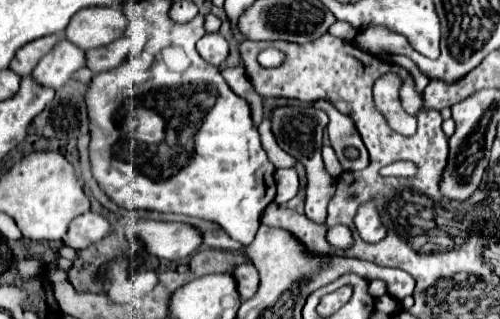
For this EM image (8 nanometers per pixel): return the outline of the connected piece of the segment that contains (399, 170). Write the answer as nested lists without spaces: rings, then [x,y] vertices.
[[[398,161],[380,170],[382,176],[414,177],[416,173],[418,167],[410,161]]]

